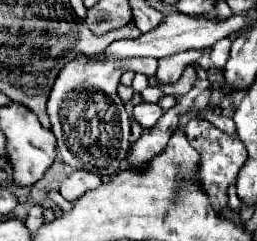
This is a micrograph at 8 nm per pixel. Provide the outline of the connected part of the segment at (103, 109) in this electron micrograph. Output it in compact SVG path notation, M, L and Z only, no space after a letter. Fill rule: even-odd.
M78 55L78 61L70 61L56 77L56 85L52 87L52 93L48 97L52 133L60 141L58 151L66 165L70 165L72 169L86 169L96 175L114 175L124 163L130 149L130 115L116 93L120 75L128 69L154 75L158 69L158 59L100 57L94 63L84 61L88 61L88 57ZM68 99L76 99L76 111L74 105L68 105Z

